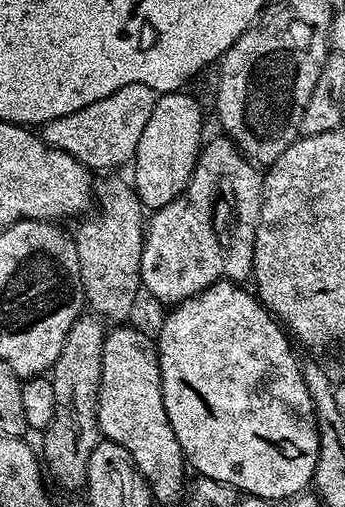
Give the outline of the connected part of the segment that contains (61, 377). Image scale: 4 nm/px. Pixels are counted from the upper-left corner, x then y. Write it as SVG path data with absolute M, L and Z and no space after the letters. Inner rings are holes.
M96 315L77 317L75 323L71 323L71 331L67 331L63 351L59 351L59 359L55 359L51 370L51 380L55 387L55 415L43 431L45 442L41 447L39 445L39 449L43 454L48 476L53 476L65 489L85 489L91 451L95 451L97 442L102 440L97 418L97 400L106 332L107 325L102 318Z

